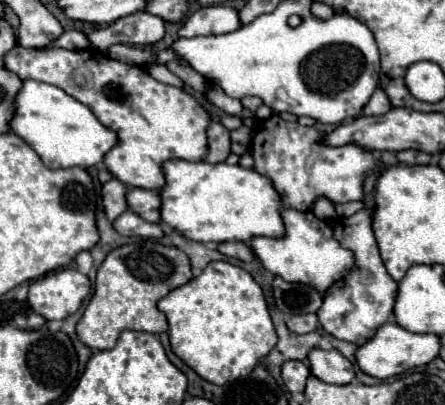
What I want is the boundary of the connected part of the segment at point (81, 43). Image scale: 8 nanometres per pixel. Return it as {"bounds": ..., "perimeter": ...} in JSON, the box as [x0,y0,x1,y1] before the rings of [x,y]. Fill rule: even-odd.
{"bounds":[45,30,90,50],"perimeter":[[[72,30],[72,32],[64,32],[58,40],[54,40],[45,48],[60,47],[64,49],[70,48],[70,50],[84,50],[88,46],[90,46],[90,40],[86,38],[86,34]]]}

